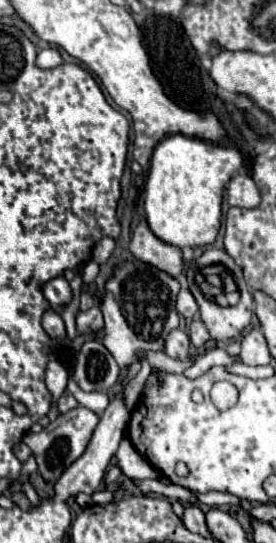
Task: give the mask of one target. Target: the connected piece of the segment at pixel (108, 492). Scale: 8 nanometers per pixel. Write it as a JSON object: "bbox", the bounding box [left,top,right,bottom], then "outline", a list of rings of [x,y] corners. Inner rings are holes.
{"bbox":[92,486,120,504],"outline":[[[116,486],[114,489],[104,489],[97,491],[92,495],[92,500],[94,504],[108,504],[114,498],[114,495],[120,490],[119,486]]]}

